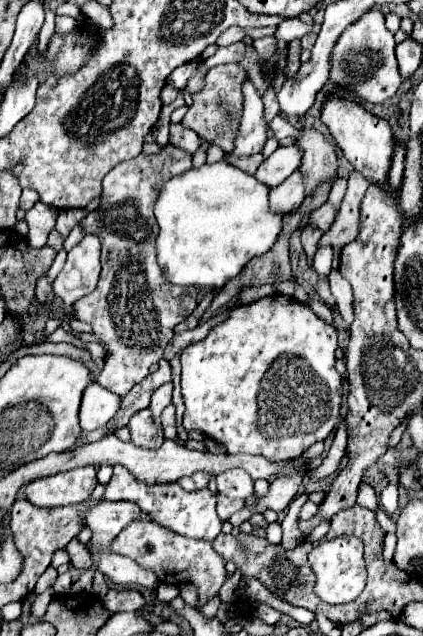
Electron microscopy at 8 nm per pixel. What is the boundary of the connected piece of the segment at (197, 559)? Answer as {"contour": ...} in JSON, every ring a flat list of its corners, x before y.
{"contour":[[142,519,132,521,132,525,120,531,110,549,112,553,134,559,144,569,152,569,160,583,194,585,198,591,198,605,196,605,198,611,202,611,202,607,218,595,222,583,226,581,226,569,224,569,226,561,212,549,212,543,178,535,154,521,142,521]]}

